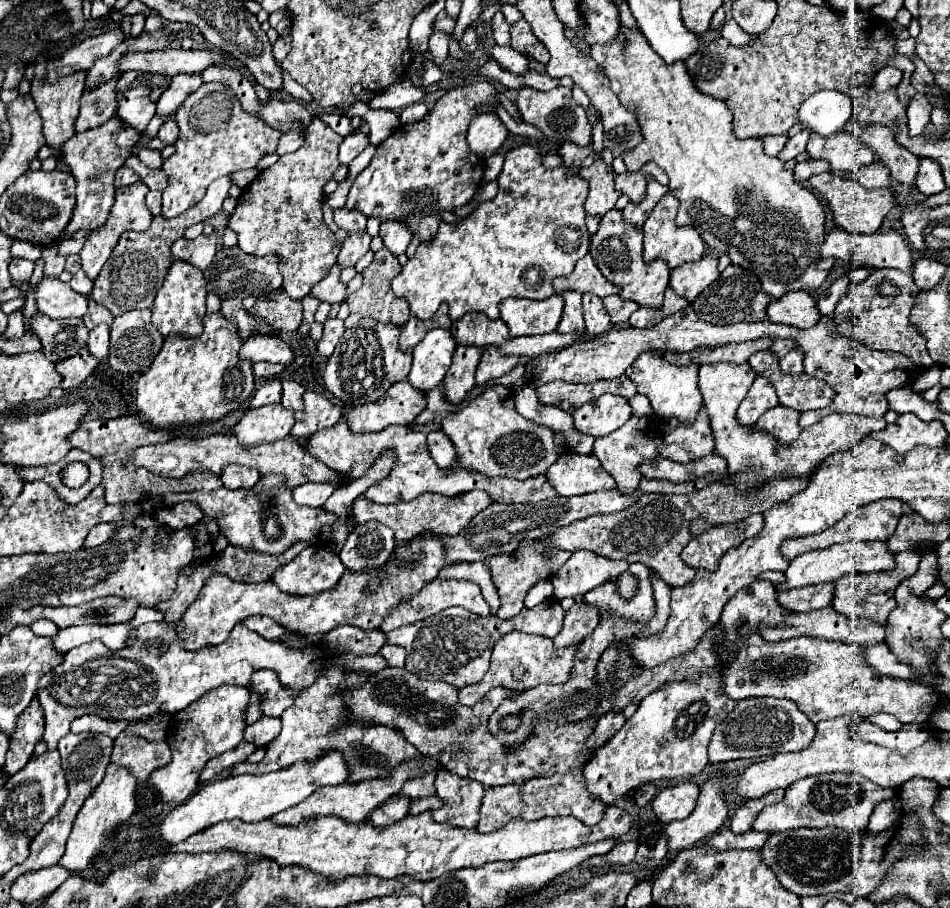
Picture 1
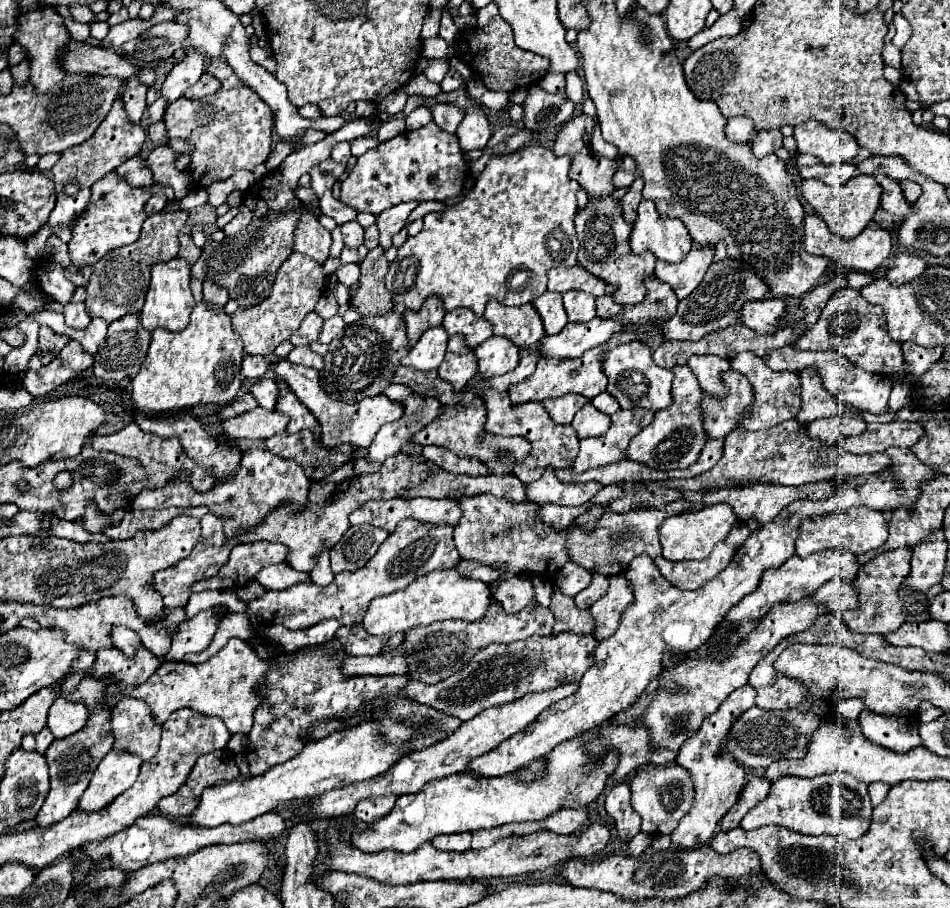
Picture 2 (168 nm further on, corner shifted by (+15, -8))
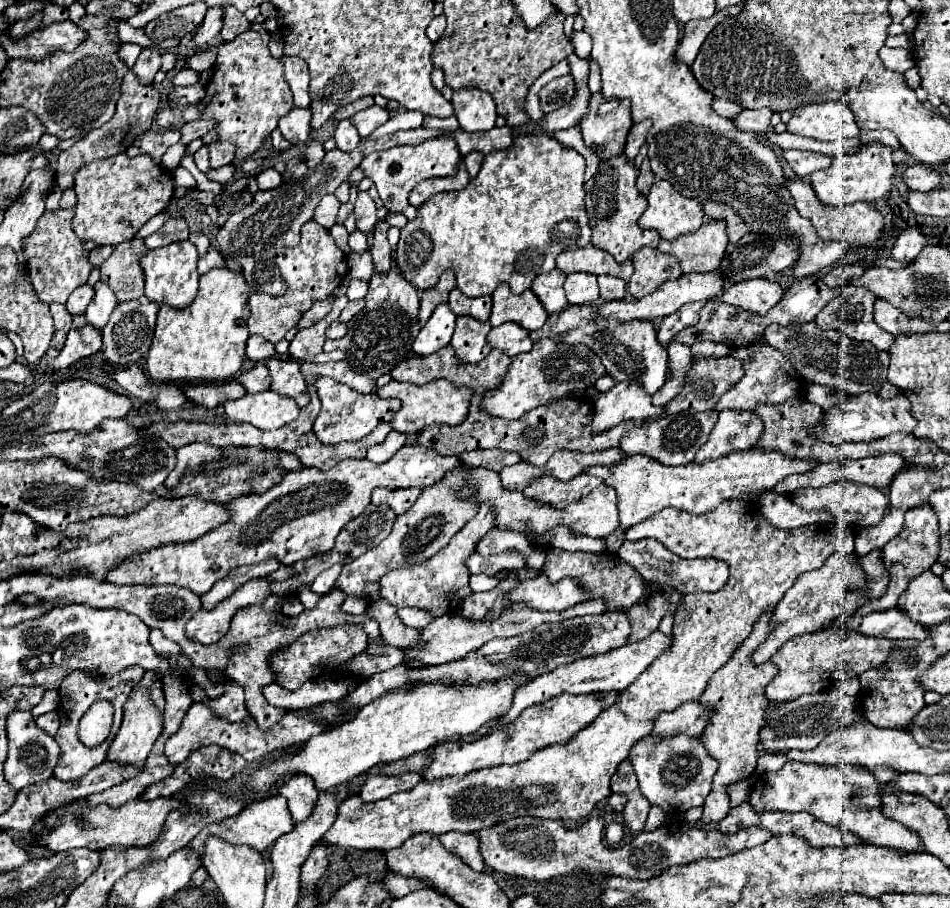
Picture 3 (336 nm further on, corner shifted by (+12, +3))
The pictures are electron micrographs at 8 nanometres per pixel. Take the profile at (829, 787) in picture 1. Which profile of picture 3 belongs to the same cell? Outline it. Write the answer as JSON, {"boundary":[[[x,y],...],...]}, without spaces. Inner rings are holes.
{"boundary":[[[787,762],[779,772],[761,774],[751,790],[749,802],[755,810],[783,810],[783,812],[809,812],[815,818],[841,828],[843,832],[859,836],[865,844],[885,846],[885,848],[899,848],[905,852],[923,852],[923,842],[915,832],[891,818],[885,818],[881,812],[879,800],[879,782],[867,768],[859,766],[819,766],[819,764],[801,764],[801,762]]]}

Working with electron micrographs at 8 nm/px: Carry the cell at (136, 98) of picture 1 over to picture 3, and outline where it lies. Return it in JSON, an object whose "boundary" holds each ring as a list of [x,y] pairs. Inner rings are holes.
{"boundary":[[[143,48],[137,64],[133,66],[133,72],[143,84],[151,84],[159,68],[161,68],[161,52],[157,48]]]}

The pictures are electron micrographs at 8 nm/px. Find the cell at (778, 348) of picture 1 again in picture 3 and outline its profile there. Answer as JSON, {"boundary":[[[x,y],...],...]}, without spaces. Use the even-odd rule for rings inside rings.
{"boundary":[[[845,264],[845,266],[837,266],[837,268],[833,268],[829,274],[825,274],[825,276],[823,276],[823,282],[825,282],[829,288],[839,288],[839,286],[847,284],[851,278],[861,276],[863,272],[865,272],[863,266]]]}

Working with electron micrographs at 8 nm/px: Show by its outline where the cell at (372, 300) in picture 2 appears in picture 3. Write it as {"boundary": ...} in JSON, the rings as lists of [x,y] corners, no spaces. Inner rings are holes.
{"boundary":[[[383,220],[383,222],[377,222],[375,232],[373,232],[371,254],[373,254],[373,266],[379,272],[387,272],[391,268],[391,252],[393,250],[387,242],[387,230],[389,230],[389,224]]]}

